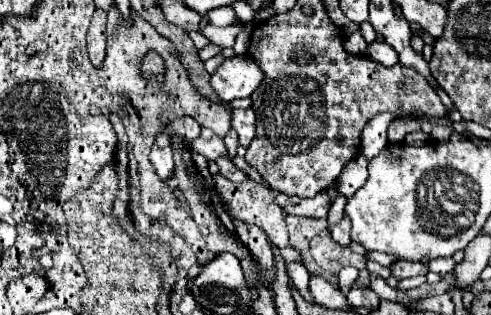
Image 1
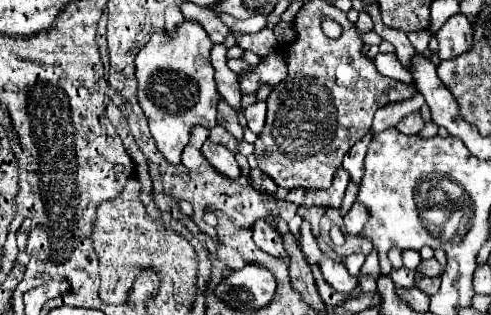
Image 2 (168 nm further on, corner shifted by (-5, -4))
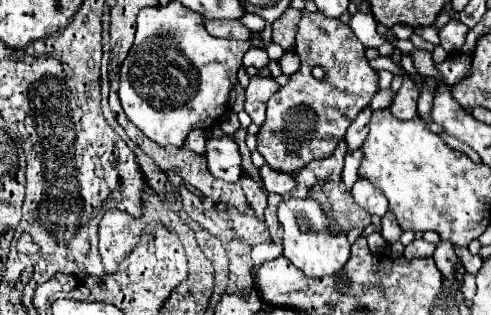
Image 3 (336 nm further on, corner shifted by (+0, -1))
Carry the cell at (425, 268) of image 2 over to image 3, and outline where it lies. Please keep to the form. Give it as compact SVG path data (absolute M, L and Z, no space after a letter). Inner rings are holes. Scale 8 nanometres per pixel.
M440 242L440 244L436 246L432 258L434 258L438 270L442 272L442 276L444 276L446 280L450 280L452 274L454 274L454 266L456 266L456 262L458 262L452 244L448 244L448 242Z

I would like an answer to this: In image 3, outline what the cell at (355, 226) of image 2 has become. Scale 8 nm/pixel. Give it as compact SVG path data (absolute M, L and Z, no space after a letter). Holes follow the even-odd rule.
M362 178L354 184L352 188L352 198L354 202L364 208L370 216L378 214L378 216L384 216L388 212L388 200L384 198L384 194L380 194L380 190L372 188L370 182L364 182Z

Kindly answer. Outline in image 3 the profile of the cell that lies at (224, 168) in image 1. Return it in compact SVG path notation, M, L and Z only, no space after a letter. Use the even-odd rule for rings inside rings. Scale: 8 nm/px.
M266 164L260 168L260 176L262 176L262 182L264 182L266 190L274 192L274 194L280 194L280 196L290 194L290 190L296 186L294 184L294 176L290 176L290 174L276 174L276 170L272 170Z

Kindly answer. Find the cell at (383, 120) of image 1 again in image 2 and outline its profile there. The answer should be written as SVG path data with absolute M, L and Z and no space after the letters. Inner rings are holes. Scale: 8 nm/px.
M421 95L417 97L411 97L411 99L405 99L401 103L389 103L385 107L381 107L377 113L375 113L375 119L373 119L373 135L381 133L383 129L387 127L395 127L407 113L413 113L413 111L419 111L421 105L425 103L425 99Z

